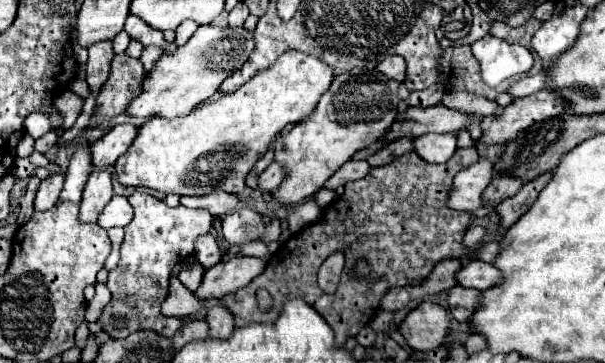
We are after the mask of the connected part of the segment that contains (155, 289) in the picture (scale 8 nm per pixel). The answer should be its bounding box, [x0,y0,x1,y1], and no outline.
[99,191,213,339]

